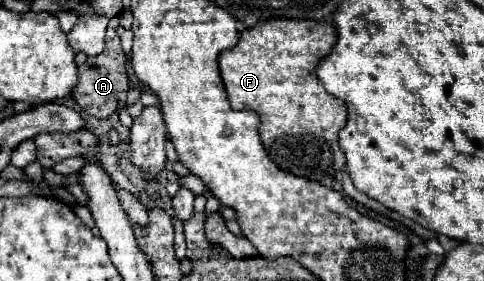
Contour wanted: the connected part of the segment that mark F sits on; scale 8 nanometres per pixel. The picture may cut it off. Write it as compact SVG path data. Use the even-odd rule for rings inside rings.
M274 18L258 22L256 26L244 30L234 48L220 52L218 66L220 76L230 100L230 106L236 110L254 110L260 116L260 140L268 156L286 172L324 182L336 176L344 168L346 158L338 146L338 132L346 124L346 104L340 98L334 98L322 88L314 68L324 58L336 42L336 28L328 22L316 20L292 20L292 18Z

